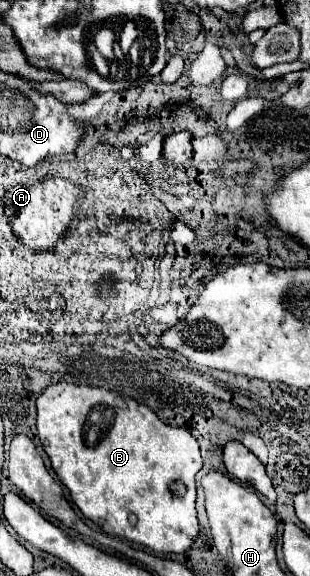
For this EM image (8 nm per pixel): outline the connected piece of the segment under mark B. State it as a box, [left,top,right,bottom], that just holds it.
[36,381,202,553]

